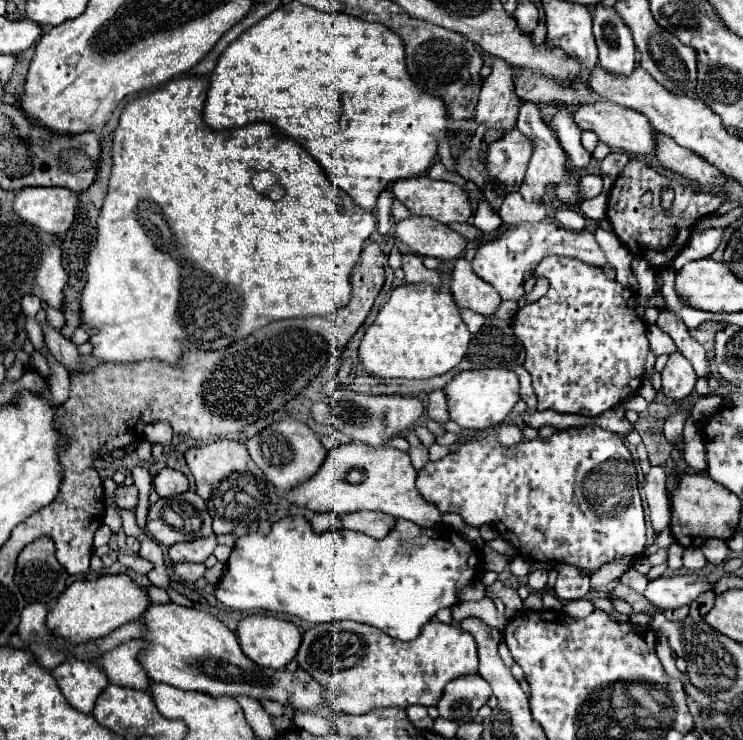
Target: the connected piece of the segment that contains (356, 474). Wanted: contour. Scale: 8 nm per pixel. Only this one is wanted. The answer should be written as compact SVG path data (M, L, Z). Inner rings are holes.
M349 442L337 444L327 454L321 472L317 472L313 480L301 484L301 488L293 488L293 492L287 492L287 500L313 512L335 512L339 516L357 510L379 510L397 518L411 520L421 528L433 528L441 522L441 512L437 506L421 498L415 488L415 480L417 470L413 468L407 452L391 446L373 448L363 442Z

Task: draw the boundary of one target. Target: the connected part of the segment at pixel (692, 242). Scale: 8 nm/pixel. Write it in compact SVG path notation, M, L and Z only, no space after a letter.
M705 230L705 232L695 232L691 234L689 242L672 261L672 267L677 272L689 260L699 260L709 256L711 252L715 252L715 248L719 246L721 240L721 230Z

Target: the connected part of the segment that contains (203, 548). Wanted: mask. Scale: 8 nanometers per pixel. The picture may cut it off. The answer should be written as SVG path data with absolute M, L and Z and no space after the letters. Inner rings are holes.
M209 536L205 540L173 544L167 548L167 554L169 554L171 562L197 562L197 564L201 564L213 554L215 546L217 546L215 536Z

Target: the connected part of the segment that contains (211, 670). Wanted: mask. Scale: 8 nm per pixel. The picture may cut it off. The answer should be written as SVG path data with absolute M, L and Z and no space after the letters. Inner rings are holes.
M173 602L171 604L151 604L149 612L143 616L143 622L149 630L149 634L143 638L149 640L151 646L141 654L141 662L143 662L143 668L147 670L147 674L155 682L165 682L165 684L171 684L171 686L181 688L181 690L203 692L203 694L209 694L213 698L249 696L249 698L255 698L259 702L275 700L283 706L291 706L293 710L303 710L303 712L313 712L315 708L321 708L327 704L325 686L319 684L313 676L309 676L309 672L305 672L303 668L297 668L295 672L287 672L287 670L273 670L273 668L263 668L263 666L253 664L243 654L235 632L229 630L223 622L219 622L211 614L205 614L201 610L195 610L195 608L177 606Z

